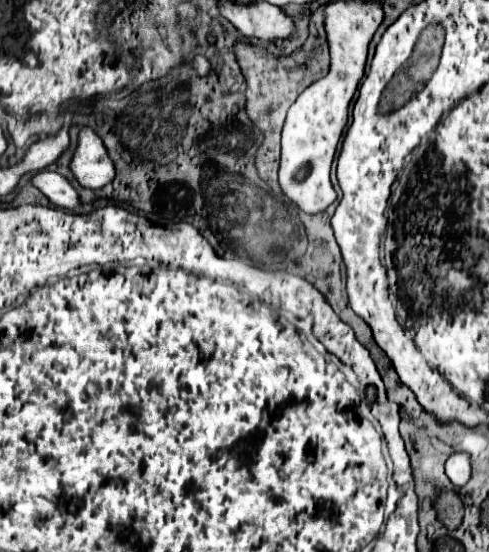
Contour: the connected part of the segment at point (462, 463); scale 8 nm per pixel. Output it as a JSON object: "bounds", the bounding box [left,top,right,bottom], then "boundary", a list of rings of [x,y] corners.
{"bounds":[445,453,471,487],"boundary":[[[455,453],[445,463],[445,473],[455,487],[463,487],[471,479],[471,463],[467,453]]]}

